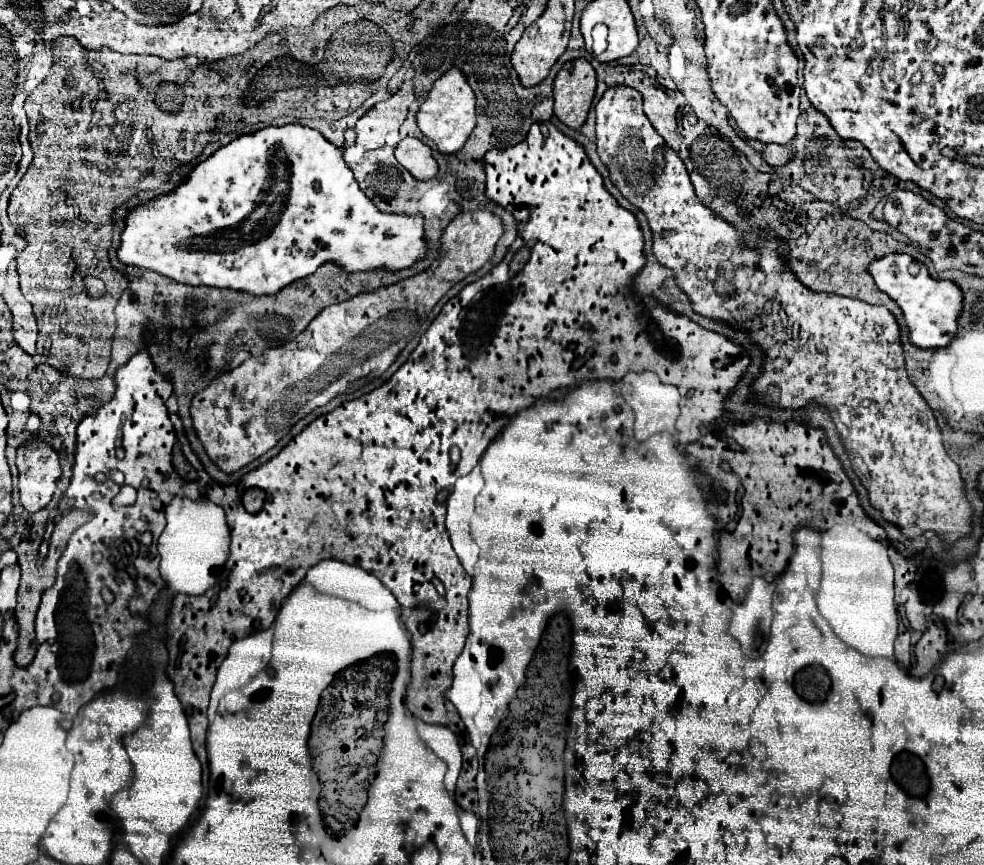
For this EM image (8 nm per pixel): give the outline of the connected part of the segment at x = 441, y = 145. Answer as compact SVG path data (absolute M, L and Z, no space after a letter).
M448 69L430 89L426 101L422 103L416 121L418 127L422 131L422 135L426 135L428 139L432 139L438 145L438 151L442 153L456 153L466 139L470 137L474 125L476 125L476 95L472 91L472 87L468 85L468 77L462 69Z

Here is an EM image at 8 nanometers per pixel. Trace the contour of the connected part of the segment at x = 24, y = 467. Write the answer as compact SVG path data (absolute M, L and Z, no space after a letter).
M32 441L18 449L16 465L20 471L18 487L22 507L28 513L44 509L50 503L60 477L58 453L46 443Z

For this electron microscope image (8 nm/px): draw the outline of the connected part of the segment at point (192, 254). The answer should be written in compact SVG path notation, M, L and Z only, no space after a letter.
M270 125L240 135L198 163L170 193L130 209L116 255L124 265L156 271L178 283L230 287L252 295L278 293L282 287L312 275L326 261L344 265L348 273L410 267L426 253L424 219L378 211L360 191L344 161L344 149L346 145L334 147L320 131L304 125Z

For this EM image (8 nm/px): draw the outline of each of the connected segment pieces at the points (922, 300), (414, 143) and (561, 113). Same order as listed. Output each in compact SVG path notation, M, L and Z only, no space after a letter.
M894 253L874 261L868 267L870 275L874 277L876 285L888 293L898 307L904 311L906 325L910 329L910 341L916 347L932 349L932 347L946 347L954 337L962 317L962 293L952 281L936 281L930 277L926 265L914 261L908 255Z
M414 137L402 139L396 145L396 159L416 179L430 179L438 173L438 163L432 157L432 149L420 139Z
M586 59L564 63L554 79L554 113L574 129L578 129L588 115L594 99L596 71Z

